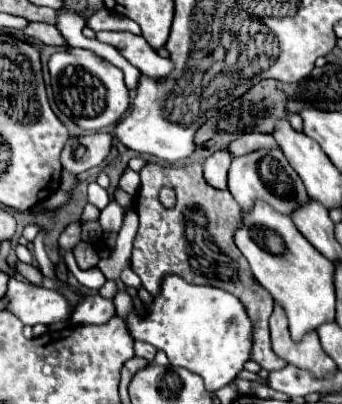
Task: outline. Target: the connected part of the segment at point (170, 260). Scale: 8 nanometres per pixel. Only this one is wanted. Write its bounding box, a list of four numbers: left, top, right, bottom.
[131,162,285,370]

